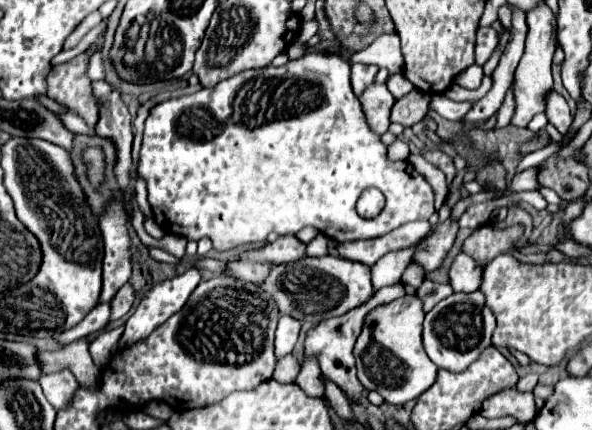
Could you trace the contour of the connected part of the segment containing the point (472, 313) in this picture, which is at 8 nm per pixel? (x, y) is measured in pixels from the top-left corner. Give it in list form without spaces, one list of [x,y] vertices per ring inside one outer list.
[[[482,291],[474,293],[452,293],[442,299],[424,319],[424,347],[428,357],[442,369],[464,371],[468,363],[476,361],[478,355],[492,343],[496,329],[496,317],[488,311]]]

